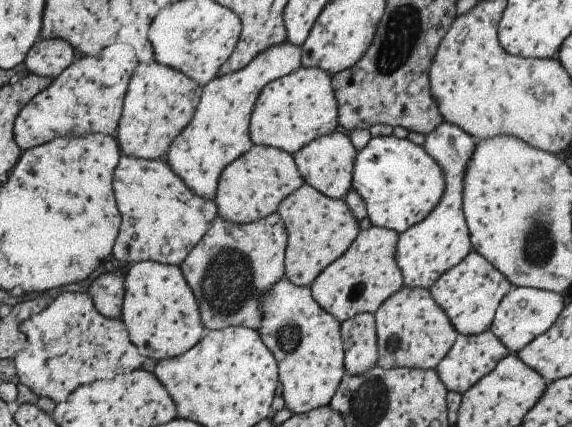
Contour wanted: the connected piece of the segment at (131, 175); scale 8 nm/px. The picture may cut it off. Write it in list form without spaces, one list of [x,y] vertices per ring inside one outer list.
[[[122,156],[114,170],[114,194],[122,214],[114,256],[120,262],[158,261],[179,265],[217,217],[215,199],[199,197],[161,159]]]

